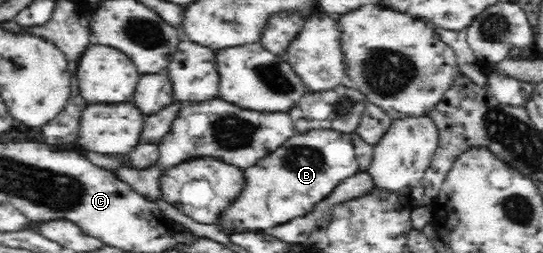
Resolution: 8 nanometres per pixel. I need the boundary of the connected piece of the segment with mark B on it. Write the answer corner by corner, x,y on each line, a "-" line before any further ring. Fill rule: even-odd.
317,129
289,137
287,143
255,165
247,169
247,187
243,201
237,201
229,209
227,219
219,225
243,229
267,229
289,219
301,217
313,211
315,203
327,199
337,185
349,177
367,172
375,157
375,147
357,133
343,133
334,129
-
273,199
273,201
271,201
-
287,199
287,201
285,201

